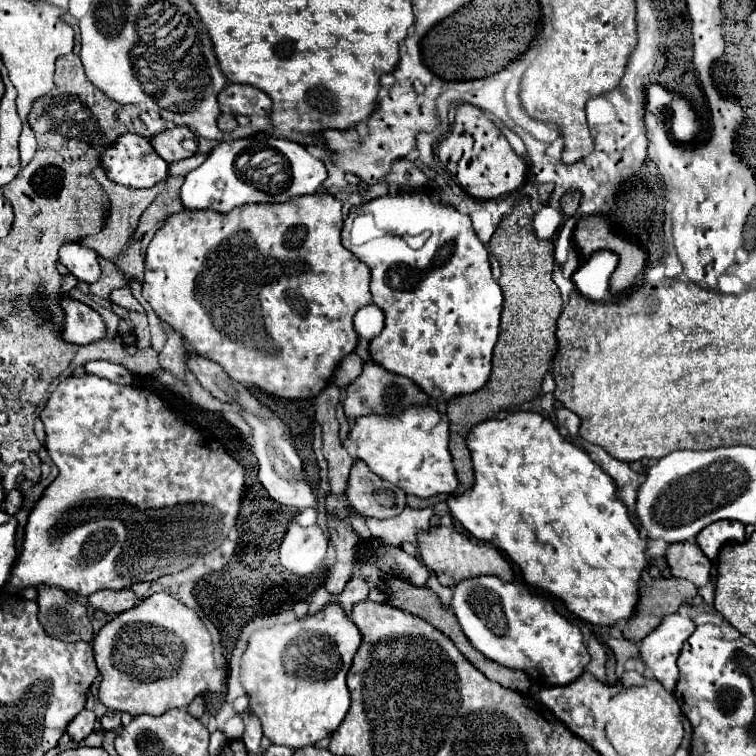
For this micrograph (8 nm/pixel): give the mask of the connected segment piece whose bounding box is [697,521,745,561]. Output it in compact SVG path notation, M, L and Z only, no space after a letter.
M717 521L717 523L709 525L709 527L705 527L705 531L701 531L701 535L697 535L697 543L699 543L701 551L711 561L717 559L719 549L727 541L743 543L745 541L745 525L737 523L737 521Z

